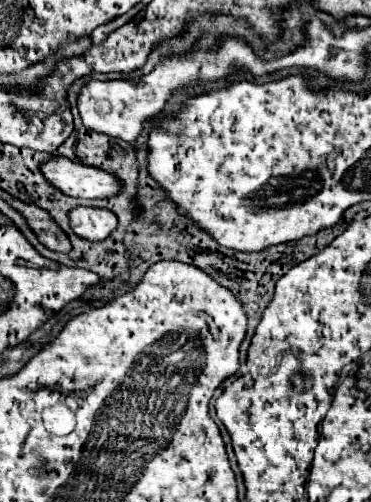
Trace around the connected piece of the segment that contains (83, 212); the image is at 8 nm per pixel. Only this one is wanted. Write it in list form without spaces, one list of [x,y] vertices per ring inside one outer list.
[[[74,207],[70,211],[70,225],[76,235],[88,241],[102,241],[118,227],[118,217],[110,209]]]

